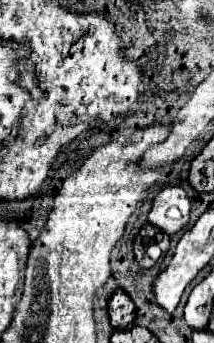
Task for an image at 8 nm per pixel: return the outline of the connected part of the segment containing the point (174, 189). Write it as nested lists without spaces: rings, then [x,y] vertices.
[[[166,186],[154,196],[148,222],[160,228],[166,234],[176,234],[188,224],[190,216],[190,198],[180,186]]]

